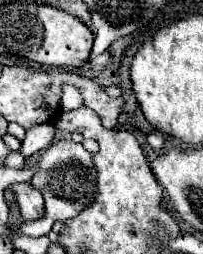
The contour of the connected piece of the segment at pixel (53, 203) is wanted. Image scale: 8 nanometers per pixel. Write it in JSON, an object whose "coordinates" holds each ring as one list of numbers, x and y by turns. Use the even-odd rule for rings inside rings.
{"coordinates":[[61,140,53,146,49,146,41,154,41,158,37,162,37,172,33,174,31,184,43,194,47,214,45,214,45,218,41,218,37,222,29,222,25,226,19,226,17,234,25,234,25,236,49,234,53,222,57,222,57,220,65,222,69,218,75,218,97,196,97,174,95,174,95,168,93,168,91,154,83,148,83,144,77,144,73,140],[45,220,49,222,49,226,45,224]]}

